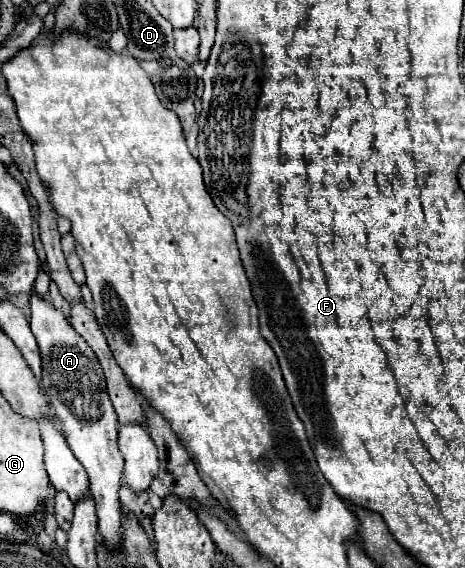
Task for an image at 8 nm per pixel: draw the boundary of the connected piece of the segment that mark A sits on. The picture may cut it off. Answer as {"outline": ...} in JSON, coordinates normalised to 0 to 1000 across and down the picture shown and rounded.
{"outline":[[[75,516],[67,523],[67,583],[84,604],[92,629],[88,685],[131,745],[131,759],[153,783],[153,794],[191,836],[196,875],[209,889],[213,942],[234,967],[247,967],[247,960],[256,960],[260,952],[256,917],[265,903],[256,889],[256,854],[265,840],[265,801],[252,790],[256,745],[226,688],[222,650],[200,614],[140,565],[140,555],[110,533],[84,526]]]}

